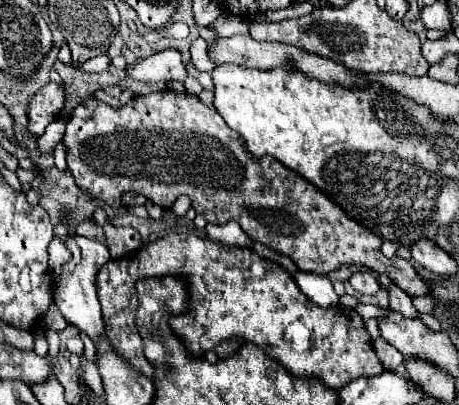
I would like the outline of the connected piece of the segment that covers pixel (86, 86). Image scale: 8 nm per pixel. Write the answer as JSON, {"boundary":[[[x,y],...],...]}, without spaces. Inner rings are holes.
{"boundary":[[[61,61],[55,63],[55,69],[61,75],[61,79],[65,81],[65,91],[67,91],[65,105],[63,105],[63,115],[69,115],[79,103],[89,99],[95,91],[99,91],[107,85],[115,85],[115,79],[109,75],[109,71],[83,73],[83,71],[77,71],[73,67],[63,65]]]}

